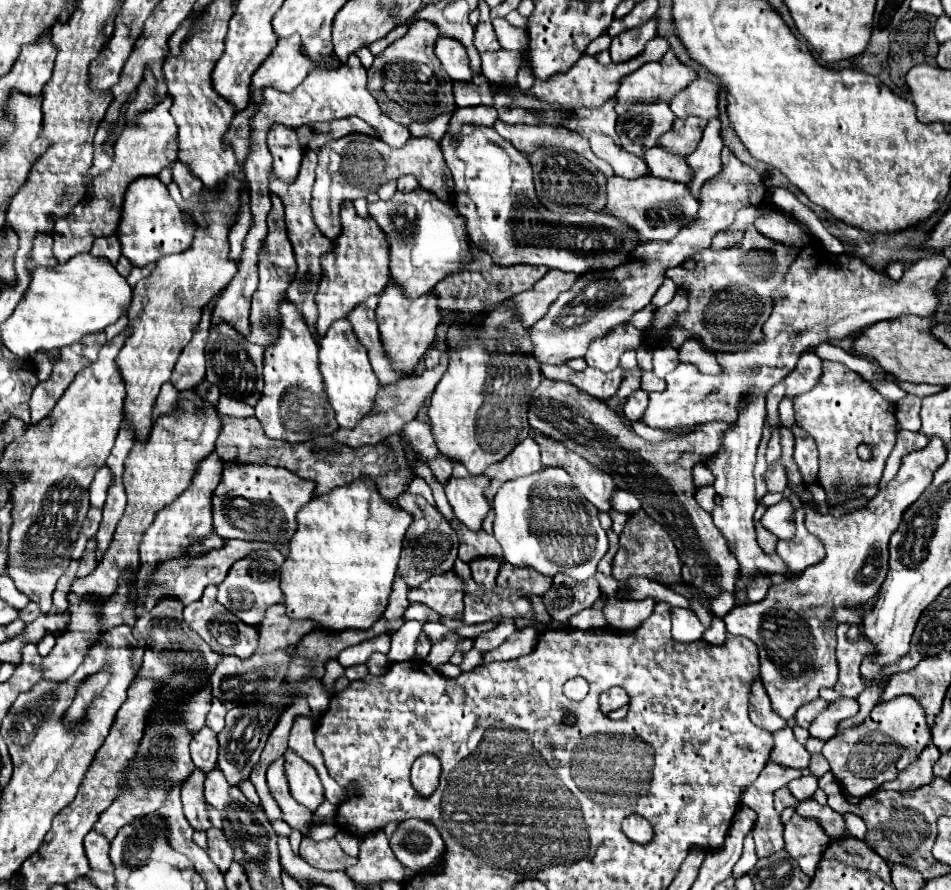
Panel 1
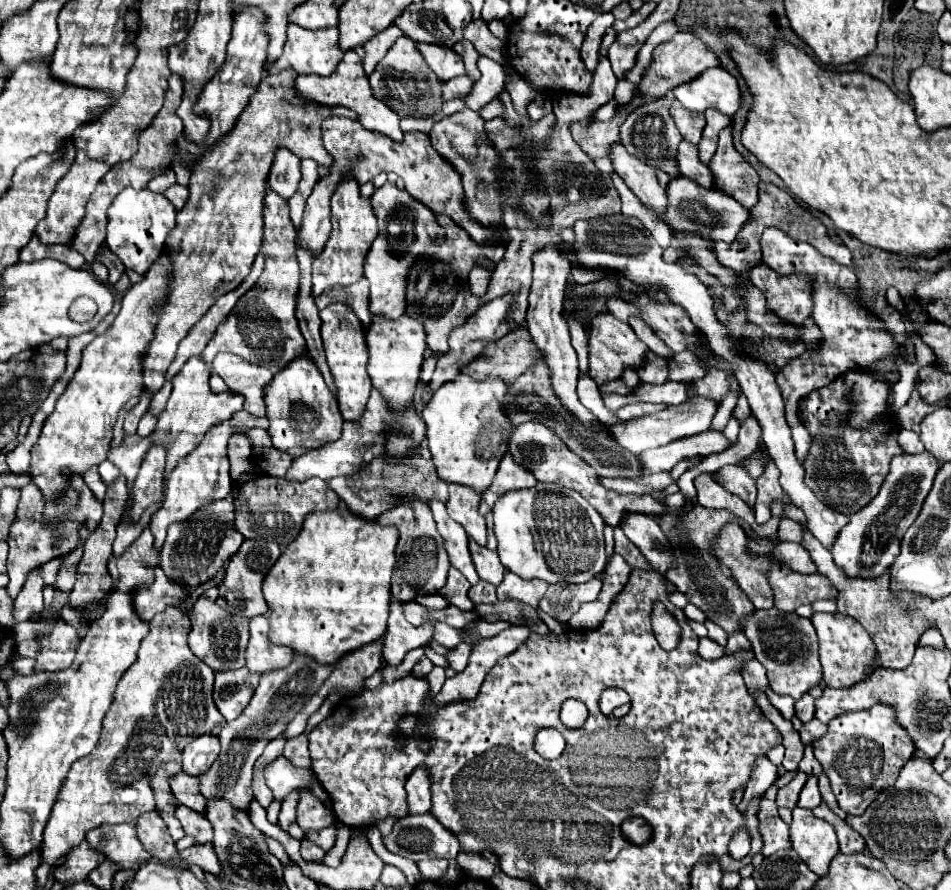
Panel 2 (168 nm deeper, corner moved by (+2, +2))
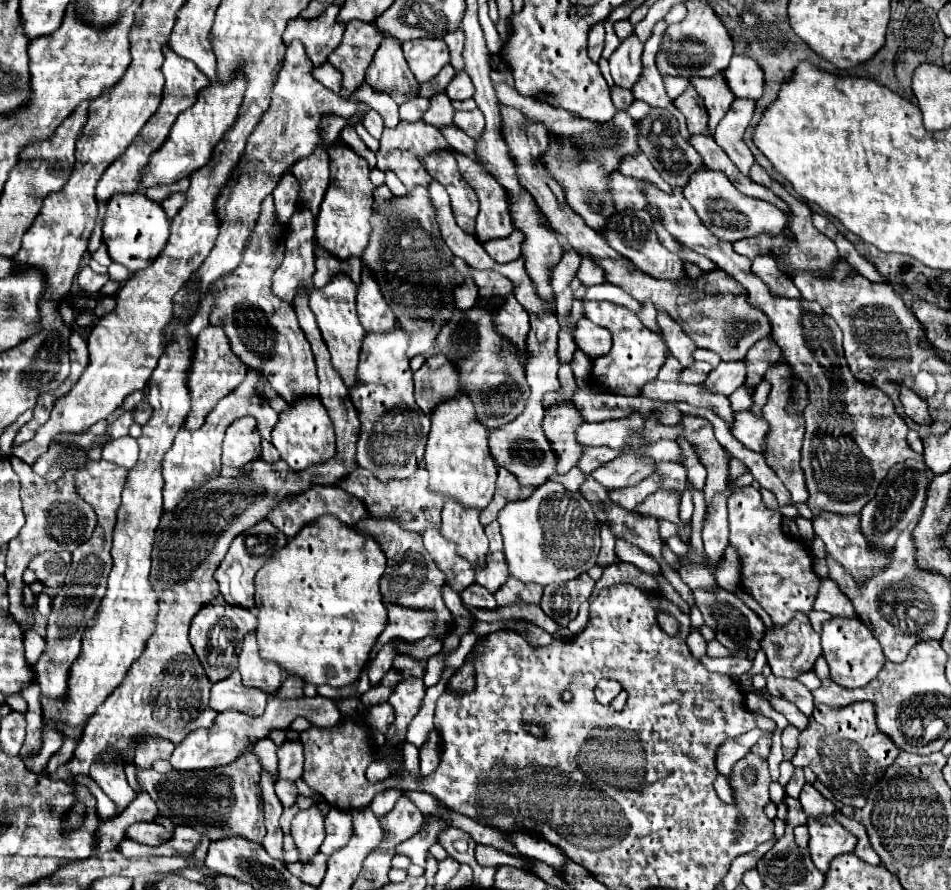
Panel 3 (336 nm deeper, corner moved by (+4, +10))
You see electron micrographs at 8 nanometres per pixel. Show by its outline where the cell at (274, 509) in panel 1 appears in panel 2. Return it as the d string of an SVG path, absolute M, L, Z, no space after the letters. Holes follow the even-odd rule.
M264 474L252 482L246 482L244 486L238 486L234 492L238 494L234 526L240 530L240 534L244 534L244 538L262 538L262 540L278 542L280 546L288 546L298 536L302 522L308 514L316 510L332 510L340 506L338 494L320 478L312 480L312 486L310 484L296 486L288 480L280 480Z

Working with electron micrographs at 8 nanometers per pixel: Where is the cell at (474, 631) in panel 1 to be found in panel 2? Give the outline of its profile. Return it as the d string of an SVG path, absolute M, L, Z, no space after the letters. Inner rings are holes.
M436 622L434 624L434 636L432 636L432 640L438 642L440 646L444 646L444 648L454 650L460 644L460 634L452 626L448 626L444 622Z

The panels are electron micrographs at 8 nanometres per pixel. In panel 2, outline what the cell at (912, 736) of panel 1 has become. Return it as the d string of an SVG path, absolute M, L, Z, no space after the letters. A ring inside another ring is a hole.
M876 704L870 710L842 712L832 718L826 734L814 740L812 748L824 774L830 778L840 808L852 816L864 814L878 794L896 782L902 766L914 756L914 746L910 746L906 730L894 722L894 710L882 704Z

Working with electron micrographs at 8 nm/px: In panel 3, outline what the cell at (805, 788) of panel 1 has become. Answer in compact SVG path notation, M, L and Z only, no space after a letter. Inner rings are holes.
M804 784L798 800L802 802L804 812L808 816L816 816L816 818L818 816L830 816L836 810L836 806L830 800L826 800L812 784Z

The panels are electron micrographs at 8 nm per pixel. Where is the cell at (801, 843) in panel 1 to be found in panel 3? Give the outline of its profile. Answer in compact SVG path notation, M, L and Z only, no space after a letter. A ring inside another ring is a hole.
M808 818L806 828L810 834L810 858L820 872L828 872L828 864L834 856L854 850L856 838L846 832L834 818Z

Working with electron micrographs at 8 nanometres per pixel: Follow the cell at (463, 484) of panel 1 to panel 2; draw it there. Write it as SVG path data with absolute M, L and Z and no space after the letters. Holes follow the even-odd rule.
M448 486L450 498L446 502L446 510L452 520L462 524L462 528L468 532L472 540L476 540L480 546L486 546L486 522L478 514L480 494L474 494L474 490L466 490L466 486Z

